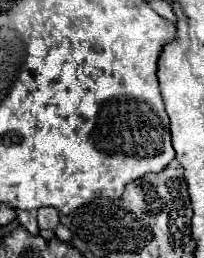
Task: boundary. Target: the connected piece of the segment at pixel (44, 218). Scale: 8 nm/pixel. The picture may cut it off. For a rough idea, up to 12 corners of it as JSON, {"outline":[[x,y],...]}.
{"outline":[[52,207],[38,209],[38,227],[54,229],[60,215]]}

